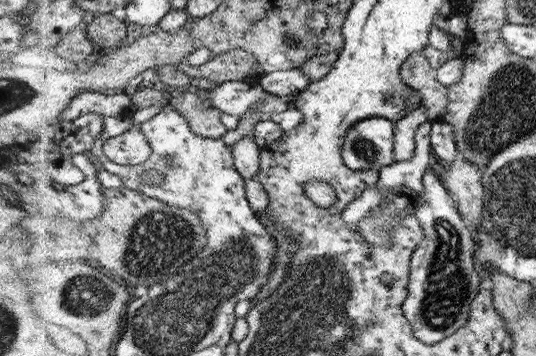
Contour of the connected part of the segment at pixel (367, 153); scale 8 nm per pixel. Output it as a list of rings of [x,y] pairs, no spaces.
[[[383,117],[362,119],[351,125],[344,146],[342,160],[356,172],[380,172],[382,167],[393,163],[393,125]]]

